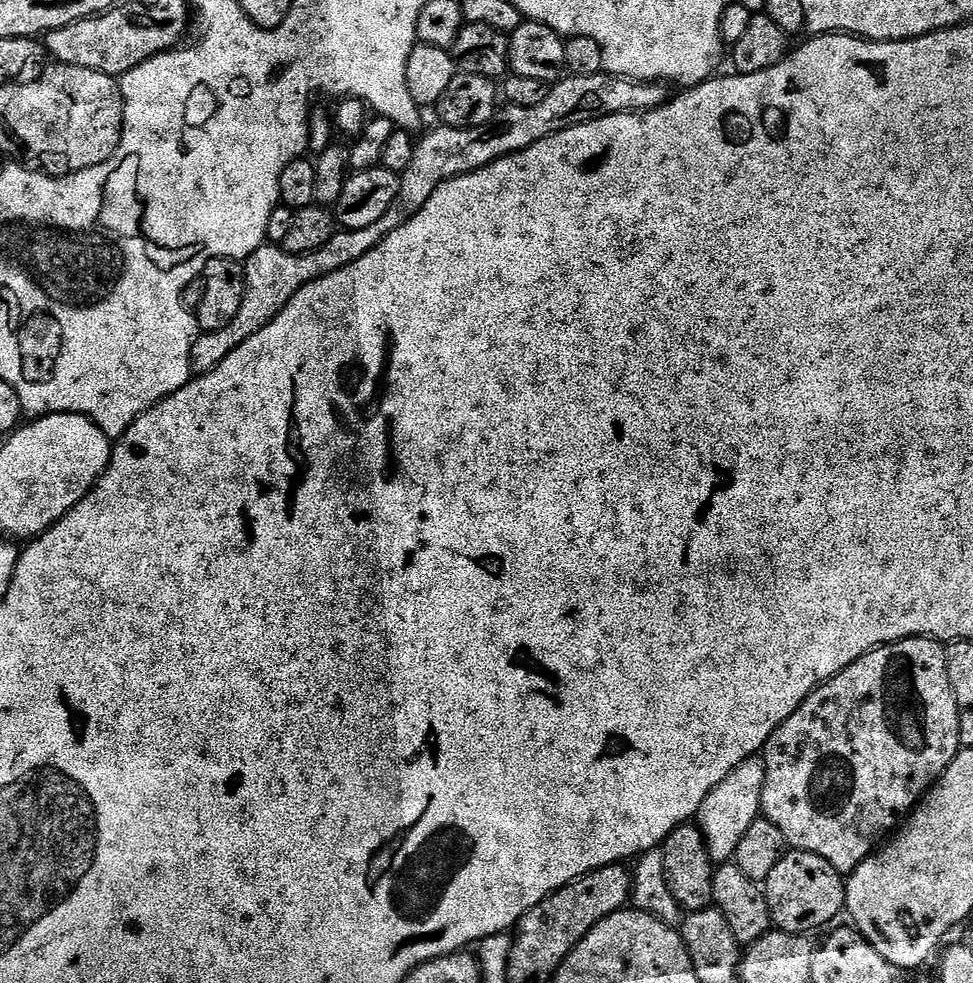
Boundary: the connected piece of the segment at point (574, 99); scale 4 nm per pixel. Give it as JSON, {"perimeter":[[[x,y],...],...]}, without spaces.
{"perimeter":[[[604,72],[593,76],[568,74],[564,79],[557,80],[549,87],[546,100],[538,106],[508,104],[497,111],[491,124],[477,128],[436,126],[429,136],[419,137],[416,140],[414,159],[410,162],[410,166],[406,166],[406,170],[400,173],[398,198],[394,202],[394,206],[390,206],[390,210],[386,210],[386,214],[382,214],[382,218],[378,218],[378,222],[373,222],[371,226],[362,226],[362,230],[350,230],[349,228],[338,230],[334,234],[334,238],[330,238],[330,242],[326,242],[326,246],[322,246],[320,252],[295,256],[284,251],[283,247],[266,242],[243,261],[246,290],[242,298],[242,306],[238,306],[238,314],[234,314],[234,319],[227,326],[222,326],[222,330],[197,335],[192,347],[193,373],[203,374],[214,370],[214,366],[218,366],[218,362],[222,362],[222,358],[226,358],[226,354],[230,354],[230,350],[238,350],[238,346],[242,346],[242,342],[246,342],[246,338],[254,338],[254,334],[258,334],[258,330],[262,330],[262,326],[270,323],[284,309],[286,302],[290,302],[290,298],[294,298],[294,294],[298,294],[298,290],[302,290],[302,286],[322,278],[326,274],[334,274],[334,270],[342,270],[342,266],[350,266],[354,262],[358,262],[358,258],[362,258],[362,254],[370,254],[370,250],[374,250],[374,246],[378,246],[378,242],[382,242],[382,238],[386,238],[386,234],[394,234],[394,230],[398,230],[398,226],[405,224],[411,216],[416,216],[418,210],[422,210],[426,206],[430,194],[434,194],[434,190],[438,190],[438,186],[442,186],[442,182],[453,180],[462,174],[470,174],[503,156],[513,156],[516,152],[534,146],[534,142],[542,142],[542,138],[550,138],[550,134],[558,134],[570,126],[578,126],[603,116],[613,116],[623,112],[649,112],[655,108],[661,108],[668,103],[669,99],[669,89],[660,82],[627,80],[621,76],[607,75]]]}

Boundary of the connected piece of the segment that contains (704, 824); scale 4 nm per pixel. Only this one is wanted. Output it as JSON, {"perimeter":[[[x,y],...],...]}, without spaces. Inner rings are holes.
{"perimeter":[[[759,755],[751,756],[733,770],[726,779],[718,782],[714,790],[702,802],[698,813],[698,831],[709,858],[714,862],[728,862],[738,850],[738,842],[746,835],[746,830],[761,815],[760,799],[765,782],[764,761]]]}

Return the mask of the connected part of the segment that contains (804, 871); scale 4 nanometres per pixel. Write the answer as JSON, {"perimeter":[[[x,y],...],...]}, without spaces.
{"perimeter":[[[785,851],[778,866],[774,866],[768,879],[763,881],[762,891],[764,901],[768,903],[771,923],[782,932],[815,933],[815,928],[828,923],[831,925],[831,920],[846,908],[845,877],[838,870],[834,870],[834,866],[826,862],[826,858],[813,852]]]}

